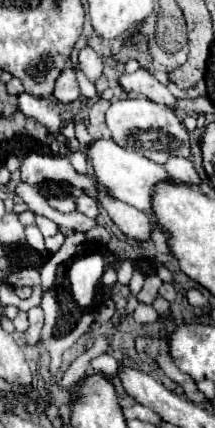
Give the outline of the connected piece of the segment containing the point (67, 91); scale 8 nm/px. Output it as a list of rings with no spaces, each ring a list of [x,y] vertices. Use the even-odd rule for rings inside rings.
[[[67,66],[61,76],[57,78],[55,82],[55,90],[53,90],[53,96],[63,102],[63,104],[69,104],[69,102],[75,102],[81,94],[81,88],[79,88],[79,82],[77,82],[77,76],[75,76],[75,70],[71,66]]]

